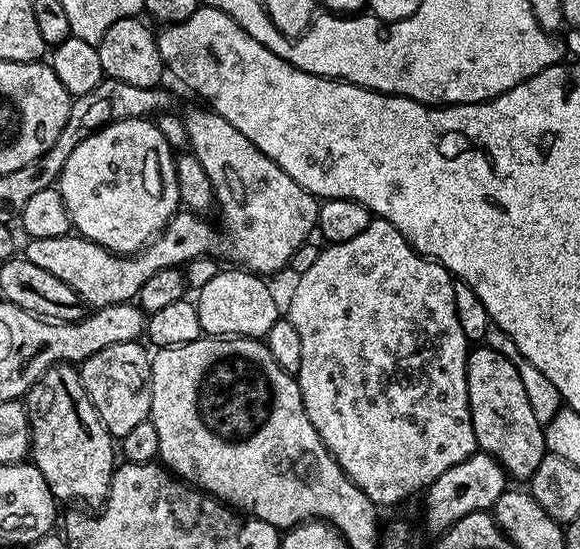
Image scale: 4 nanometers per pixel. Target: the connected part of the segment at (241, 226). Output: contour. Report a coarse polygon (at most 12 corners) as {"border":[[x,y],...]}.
{"border":[[198,106],[190,151],[223,232],[180,210],[146,248],[28,239],[29,262],[92,309],[131,302],[198,256],[279,272],[320,201]]}

